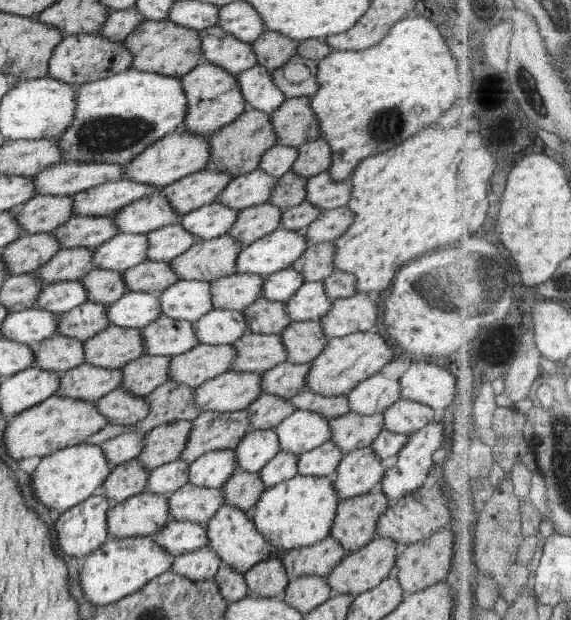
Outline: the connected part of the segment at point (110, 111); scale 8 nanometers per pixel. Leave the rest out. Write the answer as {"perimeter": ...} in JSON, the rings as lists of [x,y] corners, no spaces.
{"perimeter":[[[131,67],[109,77],[83,83],[76,87],[76,117],[73,117],[71,126],[56,137],[57,145],[63,151],[63,163],[79,161],[125,165],[157,140],[181,127],[186,110],[186,96],[179,77],[143,72]]]}

